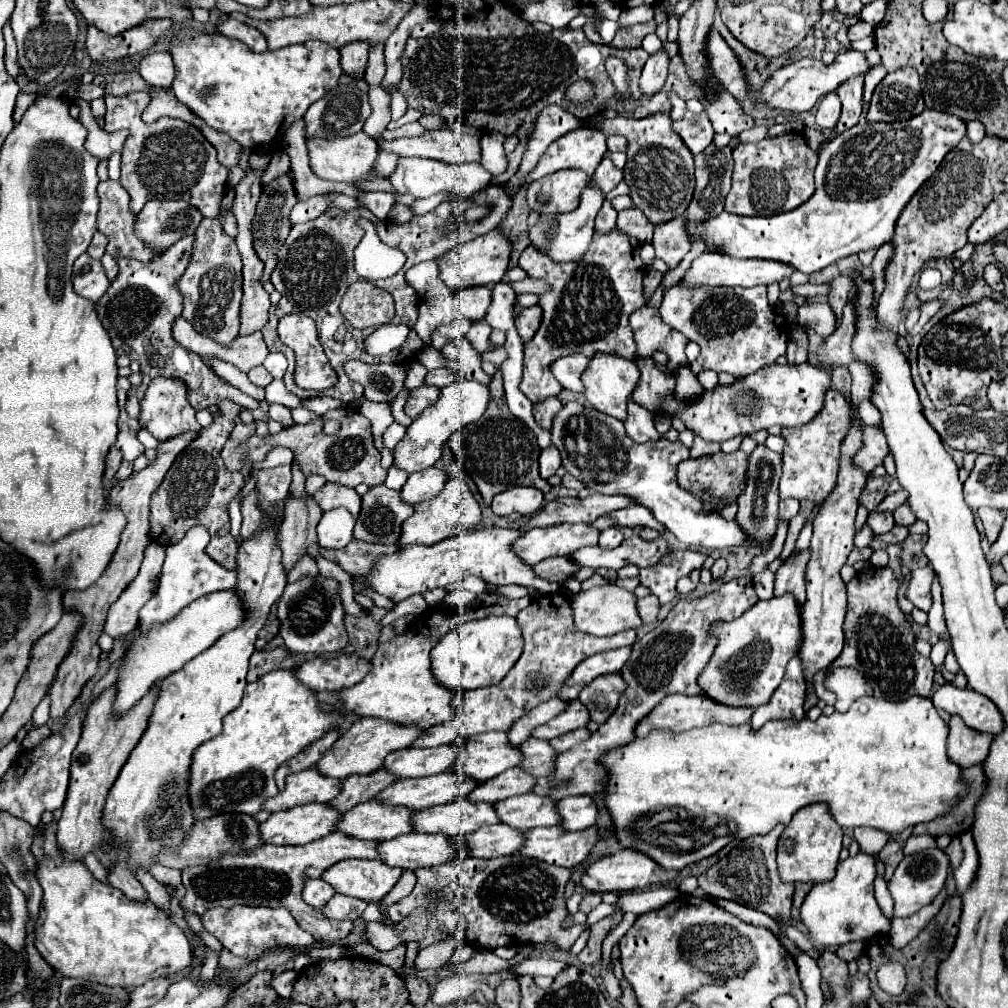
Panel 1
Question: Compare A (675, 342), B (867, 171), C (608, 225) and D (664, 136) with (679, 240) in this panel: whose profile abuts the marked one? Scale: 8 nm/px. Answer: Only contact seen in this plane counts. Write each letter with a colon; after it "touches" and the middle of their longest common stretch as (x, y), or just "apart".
A: apart
B: touches (687, 230)
C: apart
D: touches (669, 220)

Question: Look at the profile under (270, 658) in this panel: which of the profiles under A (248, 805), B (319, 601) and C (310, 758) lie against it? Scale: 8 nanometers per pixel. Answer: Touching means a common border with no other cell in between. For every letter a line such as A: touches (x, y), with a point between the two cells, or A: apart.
A: touches (270, 671)
B: touches (287, 648)
C: apart

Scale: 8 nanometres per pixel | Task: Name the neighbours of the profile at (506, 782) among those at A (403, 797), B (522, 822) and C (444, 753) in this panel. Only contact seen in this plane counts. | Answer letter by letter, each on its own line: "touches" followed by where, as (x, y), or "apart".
A: touches (472, 791)
B: touches (511, 796)
C: apart

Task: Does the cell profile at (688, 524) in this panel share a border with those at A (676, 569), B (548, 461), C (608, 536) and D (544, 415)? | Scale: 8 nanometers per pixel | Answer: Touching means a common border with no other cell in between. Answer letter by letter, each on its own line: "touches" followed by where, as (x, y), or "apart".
A: touches (695, 548)
B: touches (559, 453)
C: apart
D: touches (554, 417)

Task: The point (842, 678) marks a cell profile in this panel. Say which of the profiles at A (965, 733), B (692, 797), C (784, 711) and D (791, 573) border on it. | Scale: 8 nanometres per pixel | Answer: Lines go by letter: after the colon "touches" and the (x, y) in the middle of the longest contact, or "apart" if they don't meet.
A: apart
B: touches (853, 702)
C: apart
D: apart

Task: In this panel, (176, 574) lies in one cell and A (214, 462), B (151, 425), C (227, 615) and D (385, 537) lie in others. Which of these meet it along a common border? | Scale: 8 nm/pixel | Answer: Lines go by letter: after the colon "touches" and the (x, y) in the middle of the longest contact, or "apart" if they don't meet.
A: touches (189, 529)
B: apart
C: touches (185, 607)
D: apart

